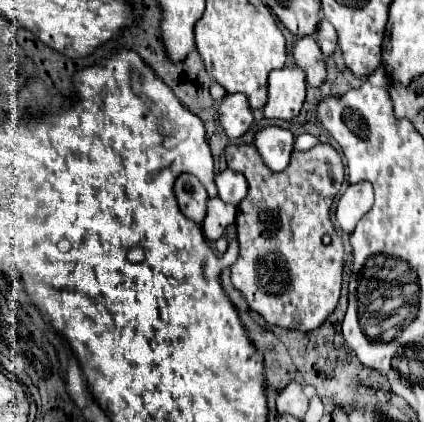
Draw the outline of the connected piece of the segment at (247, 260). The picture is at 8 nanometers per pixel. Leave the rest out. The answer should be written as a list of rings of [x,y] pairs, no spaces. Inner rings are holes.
[[[229,144],[225,150],[227,166],[241,172],[249,182],[247,198],[237,208],[237,238],[239,238],[239,260],[231,268],[231,282],[247,300],[249,308],[259,312],[267,324],[281,326],[299,332],[311,332],[319,328],[327,316],[335,310],[341,292],[343,274],[343,240],[337,236],[331,222],[331,204],[343,184],[343,162],[331,144],[317,144],[307,152],[293,152],[287,170],[271,172],[265,170],[255,146]],[[329,234],[331,244],[323,246],[321,238]]]

